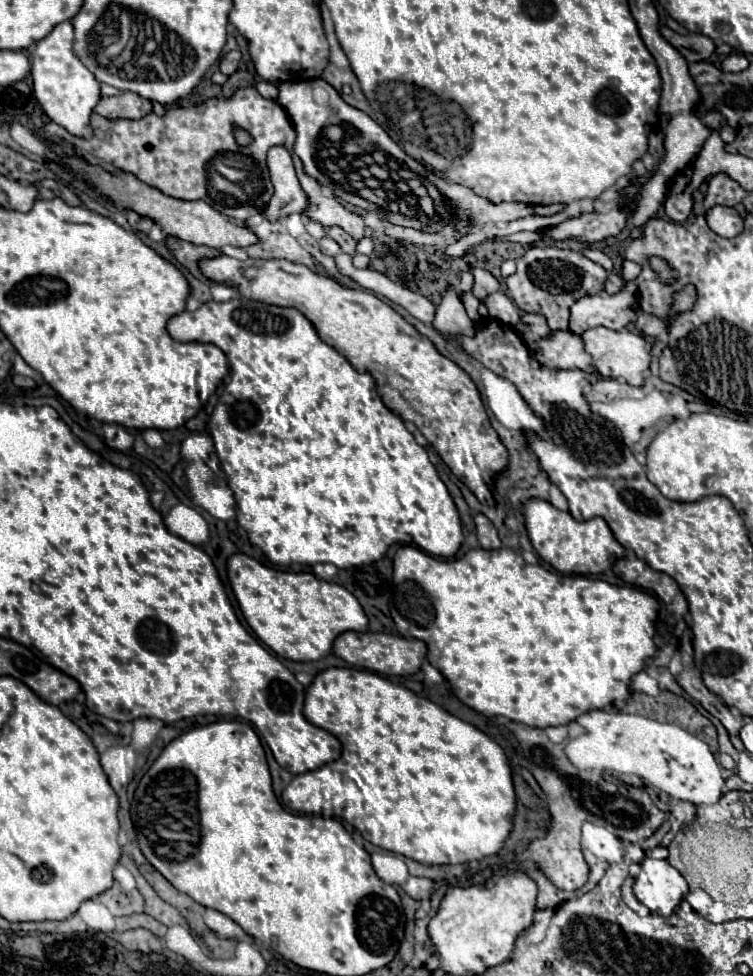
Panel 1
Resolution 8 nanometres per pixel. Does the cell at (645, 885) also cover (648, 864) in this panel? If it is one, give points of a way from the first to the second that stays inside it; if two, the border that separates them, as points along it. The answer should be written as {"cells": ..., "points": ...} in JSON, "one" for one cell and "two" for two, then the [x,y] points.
{"cells":"one","points":[[647,888],[657,888]]}

